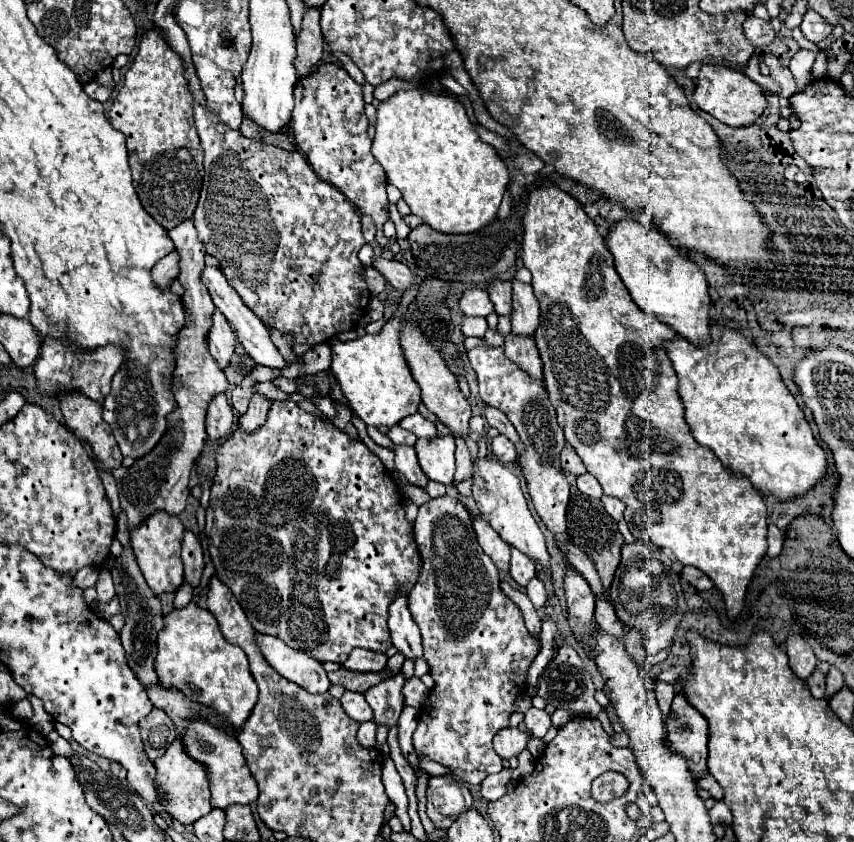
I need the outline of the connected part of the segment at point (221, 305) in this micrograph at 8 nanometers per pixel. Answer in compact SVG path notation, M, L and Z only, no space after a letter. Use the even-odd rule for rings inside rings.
M205 266L203 272L201 272L201 280L203 280L203 284L209 288L209 294L211 294L211 298L213 298L213 304L217 306L217 310L221 310L223 316L233 324L235 334L237 334L237 340L239 340L239 344L245 348L245 352L247 352L257 364L263 364L263 366L269 366L269 368L285 368L287 364L285 364L283 356L279 354L279 350L275 348L275 344L271 342L265 324L259 320L259 316L257 316L249 306L243 304L241 296L235 292L233 286L229 286L227 278L223 276L223 272L221 272L219 268L215 268L215 266Z

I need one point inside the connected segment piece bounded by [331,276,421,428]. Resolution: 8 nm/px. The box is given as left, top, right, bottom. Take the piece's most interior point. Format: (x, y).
(374, 376)

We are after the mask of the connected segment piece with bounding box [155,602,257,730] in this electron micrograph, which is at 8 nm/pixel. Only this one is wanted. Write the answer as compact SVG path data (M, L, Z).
M195 602L165 614L165 628L157 634L155 668L161 684L175 686L187 698L217 710L235 730L241 730L257 704L257 684L249 672L245 652L235 644L229 644L217 628L217 618Z

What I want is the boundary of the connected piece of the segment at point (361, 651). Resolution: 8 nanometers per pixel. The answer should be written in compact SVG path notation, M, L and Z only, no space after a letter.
M353 648L349 658L343 662L347 670L355 672L379 672L387 666L389 656L383 652L369 652L365 648Z

